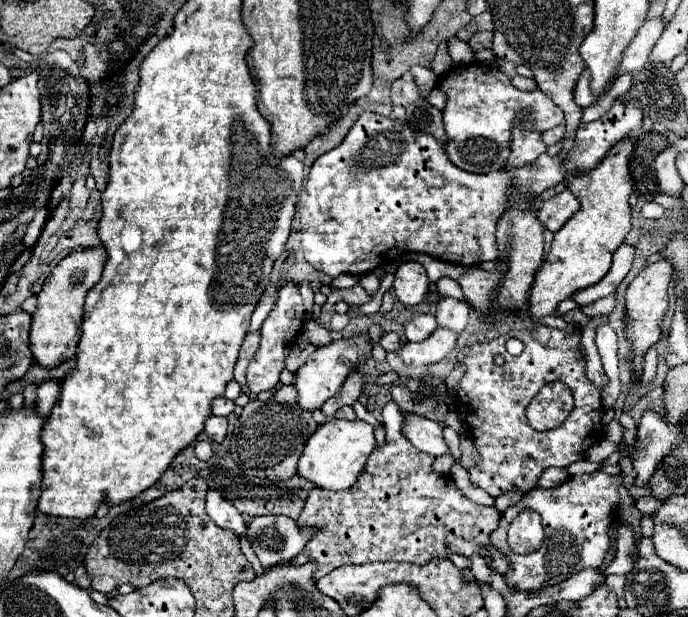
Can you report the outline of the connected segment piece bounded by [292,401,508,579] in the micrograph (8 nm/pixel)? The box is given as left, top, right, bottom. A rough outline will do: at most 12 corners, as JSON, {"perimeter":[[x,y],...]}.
{"perimeter":[[382,409],[386,445],[352,489],[312,489],[320,531],[292,565],[424,565],[490,545],[470,501]]}

